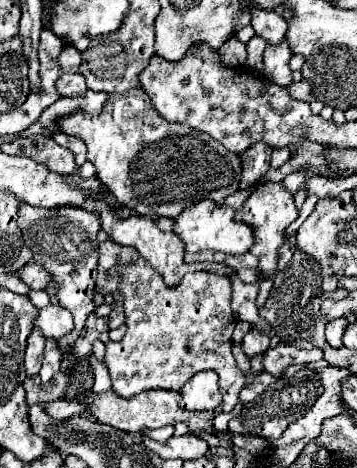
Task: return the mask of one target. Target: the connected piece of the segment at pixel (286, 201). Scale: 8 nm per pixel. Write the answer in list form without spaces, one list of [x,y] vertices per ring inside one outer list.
[[[258,182],[258,184],[254,184],[250,196],[244,200],[244,206],[240,210],[236,210],[236,220],[254,226],[254,246],[250,252],[260,258],[260,264],[258,264],[260,276],[268,276],[268,278],[274,276],[278,248],[284,242],[284,230],[296,218],[298,218],[298,210],[294,206],[294,196],[286,190],[286,186],[282,182]]]

